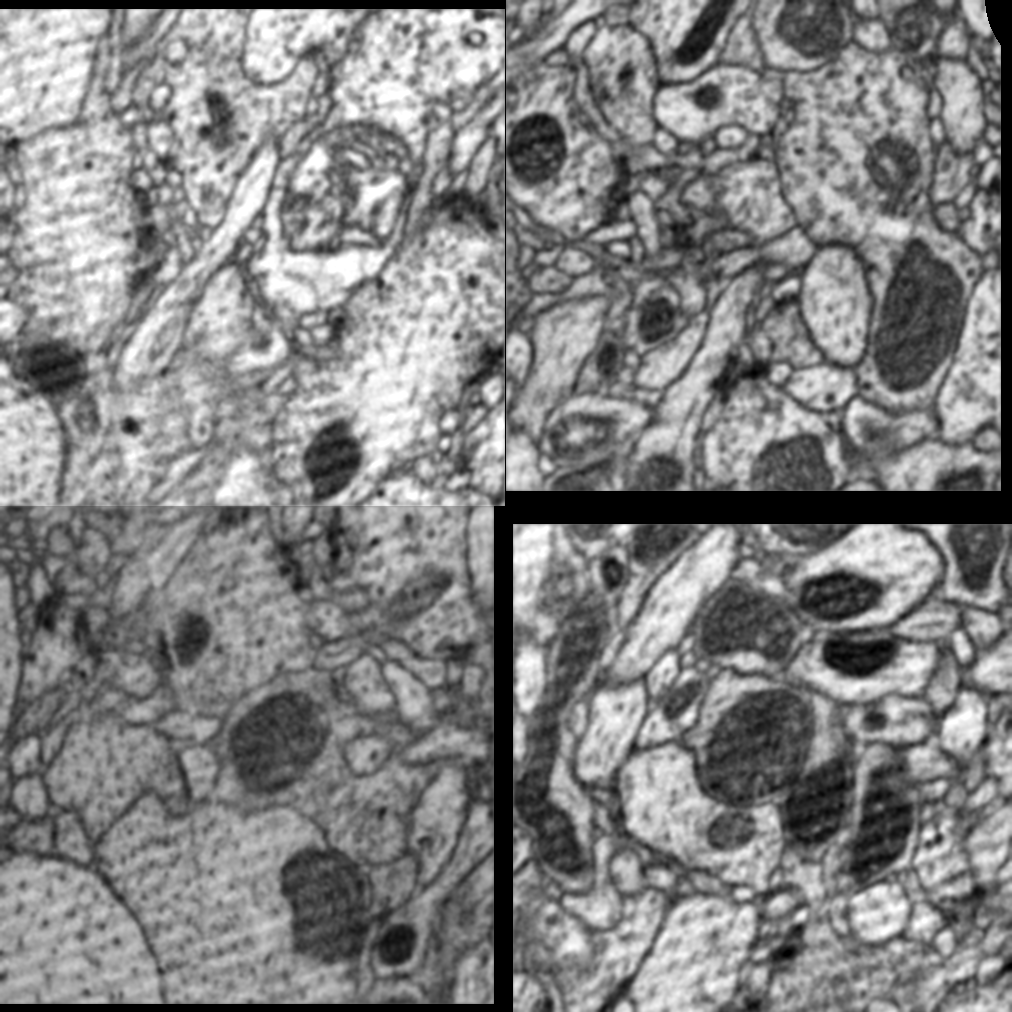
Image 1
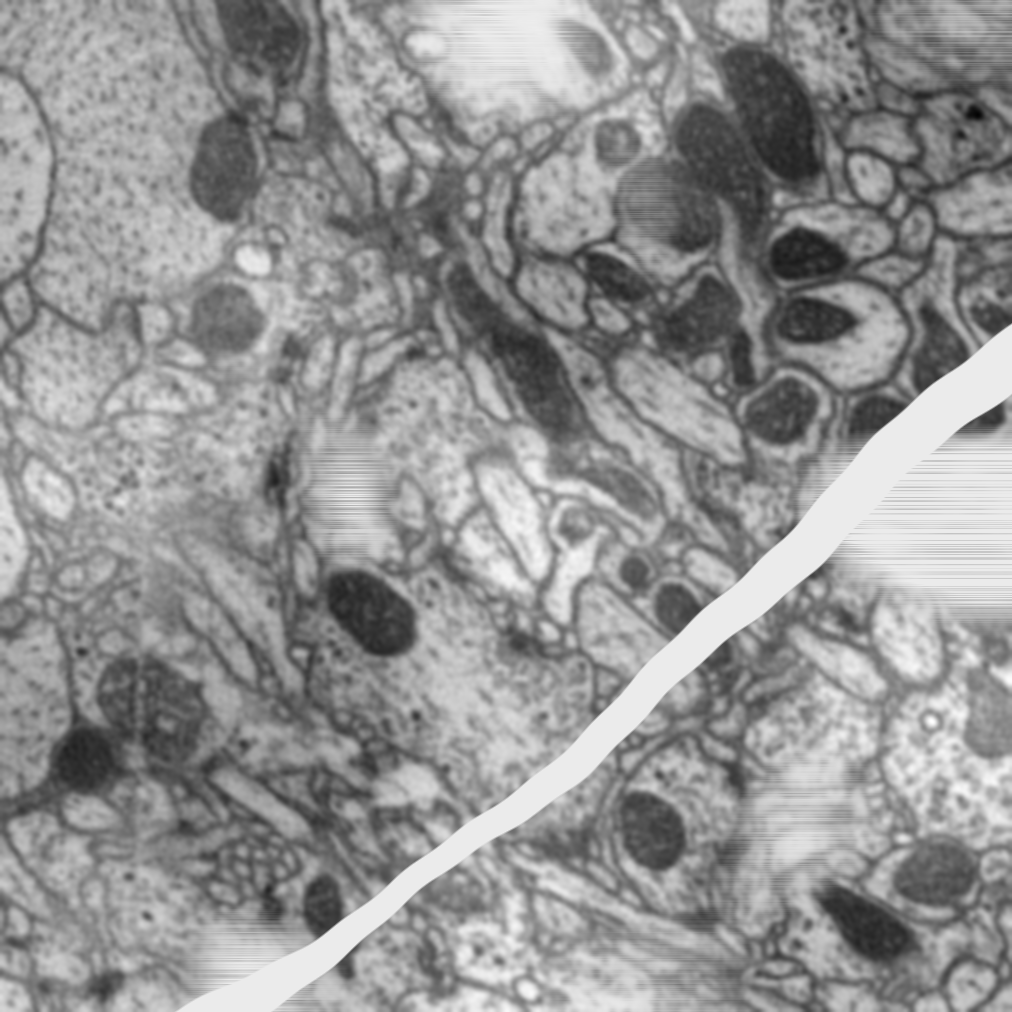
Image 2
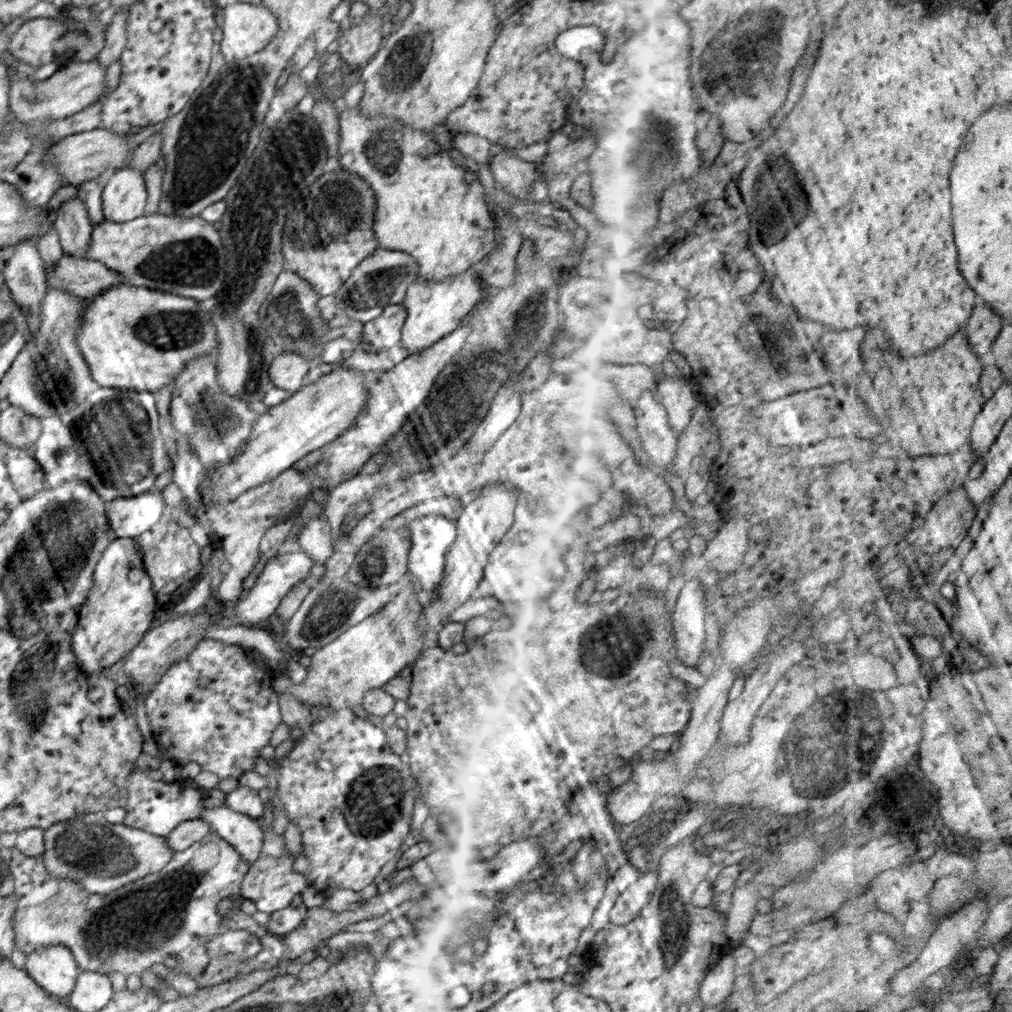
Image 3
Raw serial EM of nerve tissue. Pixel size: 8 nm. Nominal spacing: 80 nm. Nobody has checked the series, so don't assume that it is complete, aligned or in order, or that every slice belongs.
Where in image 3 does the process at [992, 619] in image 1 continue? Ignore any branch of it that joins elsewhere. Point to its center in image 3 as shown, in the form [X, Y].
[72, 221]

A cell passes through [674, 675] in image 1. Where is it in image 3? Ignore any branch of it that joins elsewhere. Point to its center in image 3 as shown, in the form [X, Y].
[382, 334]

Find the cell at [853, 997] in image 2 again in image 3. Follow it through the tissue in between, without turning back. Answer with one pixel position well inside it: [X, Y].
[128, 1007]

